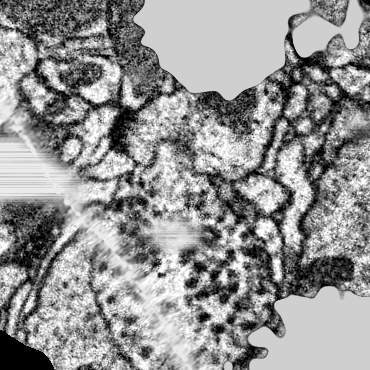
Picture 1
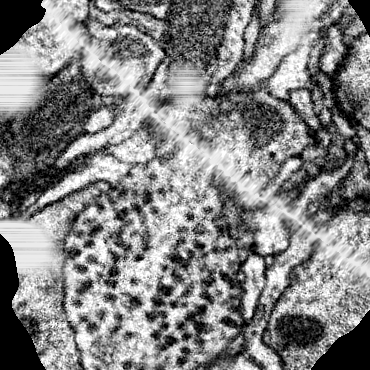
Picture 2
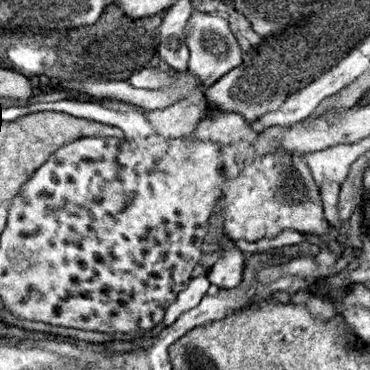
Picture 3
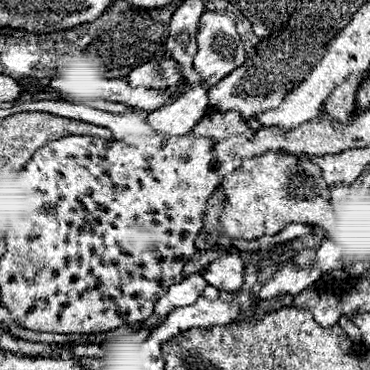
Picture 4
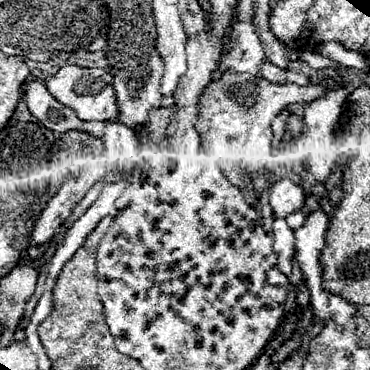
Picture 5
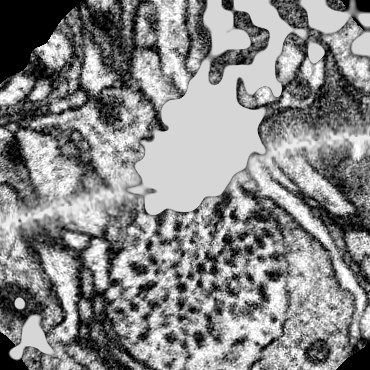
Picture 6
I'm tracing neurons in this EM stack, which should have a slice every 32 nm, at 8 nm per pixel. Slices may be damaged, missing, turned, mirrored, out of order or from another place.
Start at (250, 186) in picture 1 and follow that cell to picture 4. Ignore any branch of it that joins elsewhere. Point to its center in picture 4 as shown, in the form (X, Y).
(226, 274)

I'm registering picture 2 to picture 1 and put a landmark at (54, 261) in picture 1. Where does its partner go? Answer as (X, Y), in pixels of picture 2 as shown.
(40, 210)

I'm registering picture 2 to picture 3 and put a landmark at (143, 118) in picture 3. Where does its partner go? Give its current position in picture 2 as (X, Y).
(115, 157)

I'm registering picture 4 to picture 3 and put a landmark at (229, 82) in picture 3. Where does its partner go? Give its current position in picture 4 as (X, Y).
(232, 81)

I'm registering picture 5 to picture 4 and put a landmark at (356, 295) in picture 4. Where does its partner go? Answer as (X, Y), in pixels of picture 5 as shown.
(362, 104)

